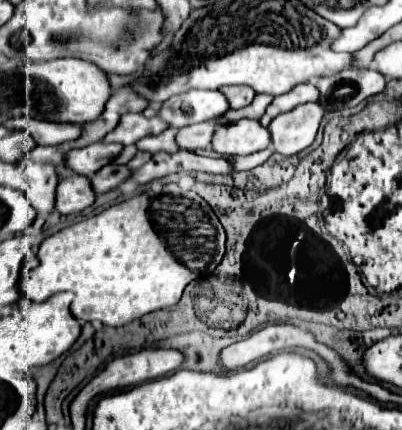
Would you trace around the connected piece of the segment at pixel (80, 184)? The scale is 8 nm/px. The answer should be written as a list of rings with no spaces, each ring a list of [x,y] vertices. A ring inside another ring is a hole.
[[[70,176],[60,180],[58,192],[56,192],[56,210],[60,214],[74,214],[82,212],[86,206],[94,202],[96,194],[92,190],[92,184],[84,176]]]

